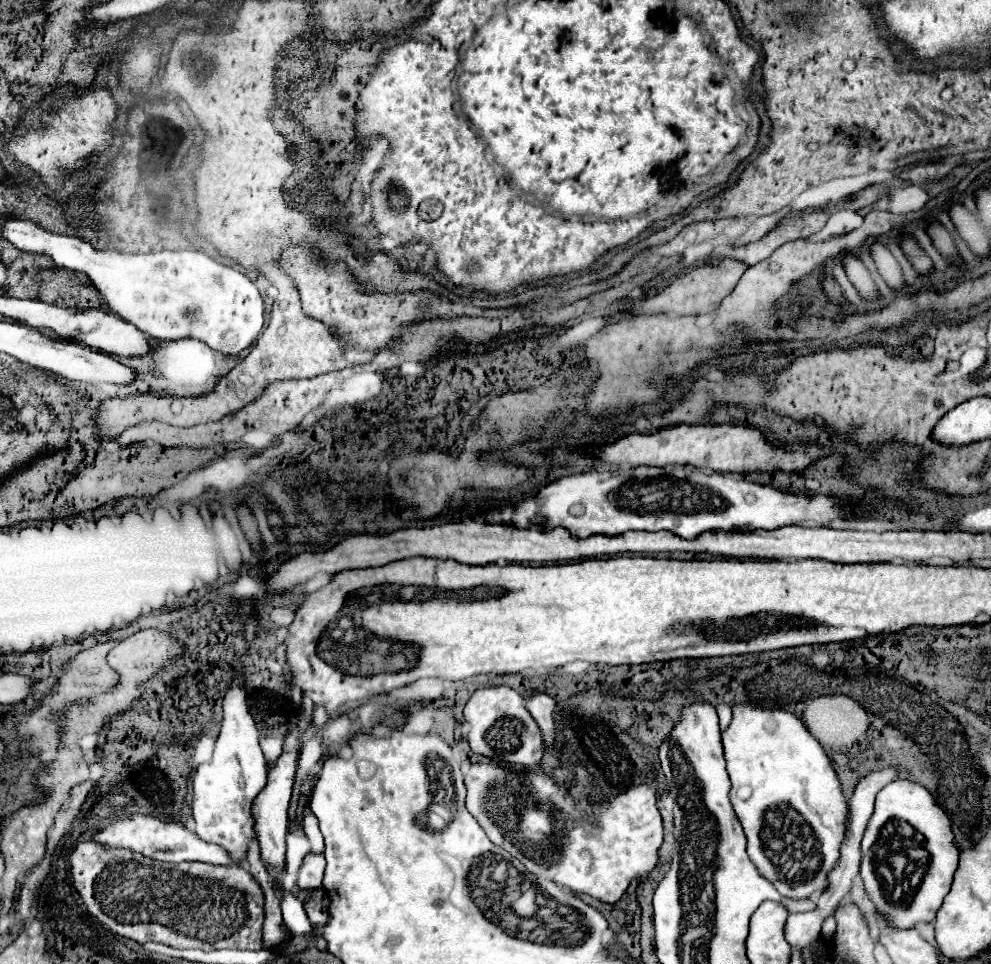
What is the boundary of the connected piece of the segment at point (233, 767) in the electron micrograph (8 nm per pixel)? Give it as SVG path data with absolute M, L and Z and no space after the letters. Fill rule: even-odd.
M234 681L228 695L224 697L224 721L220 737L216 739L212 759L208 763L198 765L198 769L192 775L192 813L196 821L196 833L204 841L214 841L222 849L226 849L236 863L246 861L248 847L256 839L256 821L252 815L252 805L258 793L264 789L266 777L268 763L258 745L258 729L248 711L244 683Z

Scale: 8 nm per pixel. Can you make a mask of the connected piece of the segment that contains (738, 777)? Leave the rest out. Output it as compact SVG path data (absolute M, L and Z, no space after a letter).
M736 705L732 709L732 723L722 733L722 743L724 743L724 757L726 757L726 765L728 765L730 783L732 783L730 801L732 801L734 813L736 813L744 833L746 833L746 839L748 839L748 857L758 867L762 877L772 881L772 885L776 887L776 891L782 897L786 897L786 899L816 899L830 885L828 883L828 873L836 867L836 863L840 859L840 847L842 847L844 837L846 837L846 821L848 821L848 803L846 803L846 797L842 795L840 779L838 779L838 775L832 767L830 757L826 755L822 745L808 733L804 723L798 717L794 717L792 713L786 713L782 709L756 709L756 707L750 707L750 705Z

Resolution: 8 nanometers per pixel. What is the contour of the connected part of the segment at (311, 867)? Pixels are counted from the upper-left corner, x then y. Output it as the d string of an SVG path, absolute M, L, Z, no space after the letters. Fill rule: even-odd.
M306 855L304 863L298 869L298 887L300 889L314 889L314 887L322 887L322 875L324 875L324 855Z

